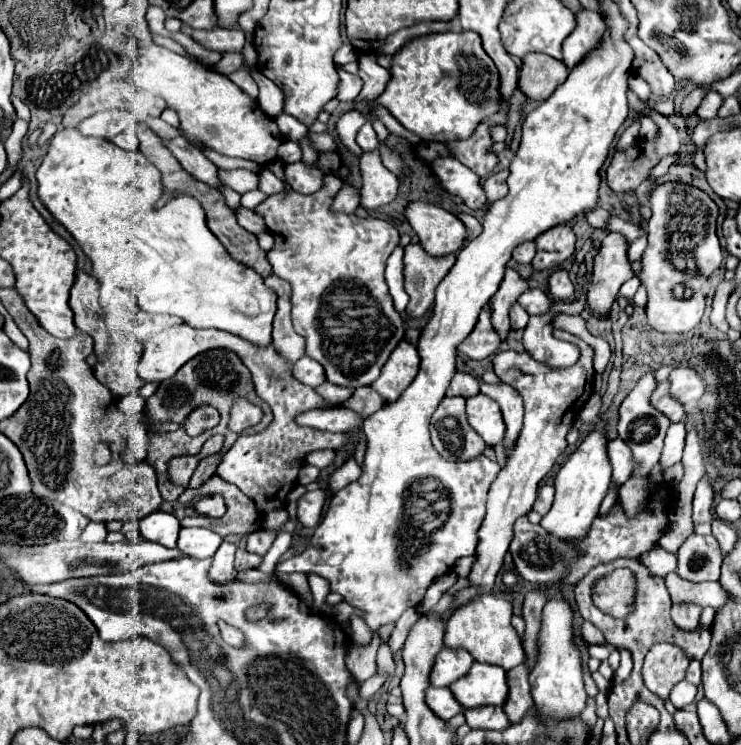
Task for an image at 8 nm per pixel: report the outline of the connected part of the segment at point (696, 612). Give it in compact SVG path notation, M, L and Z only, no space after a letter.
M675 603L671 609L671 617L675 621L675 625L679 629L685 631L693 631L699 627L699 619L701 619L701 607L697 607L695 603Z

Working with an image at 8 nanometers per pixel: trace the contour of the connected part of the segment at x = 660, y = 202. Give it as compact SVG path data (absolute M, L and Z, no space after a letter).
M683 183L657 185L649 195L649 203L651 203L653 215L647 223L649 247L643 253L643 271L641 271L641 281L647 287L647 295L649 295L647 319L649 319L649 325L661 333L687 333L699 325L705 311L705 297L701 293L703 281L715 269L719 269L723 261L723 251L715 233L717 231L717 225L715 225L717 205L701 189L695 189Z

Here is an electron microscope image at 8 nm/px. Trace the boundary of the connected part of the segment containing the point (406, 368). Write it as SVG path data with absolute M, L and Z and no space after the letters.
M403 339L393 349L393 355L387 359L373 387L383 395L385 401L395 401L401 395L401 391L415 379L417 371L419 371L417 349L407 339Z

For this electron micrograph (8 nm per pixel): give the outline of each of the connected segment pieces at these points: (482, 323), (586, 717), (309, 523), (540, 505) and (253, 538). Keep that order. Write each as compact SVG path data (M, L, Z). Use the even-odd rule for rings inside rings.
M483 309L477 321L477 327L473 333L459 345L459 351L465 353L471 359L485 359L489 355L495 355L501 347L501 337L491 325L491 313L489 309Z
M589 697L587 700L587 705L585 709L582 711L580 717L586 723L586 725L592 729L596 723L597 715L596 711L596 704L594 698Z
M311 491L299 499L297 515L305 527L317 527L321 521L321 511L327 501L327 491Z
M543 485L541 489L539 489L539 497L537 497L537 501L535 501L535 511L537 513L541 513L541 515L545 515L547 511L549 511L549 507L551 507L551 503L553 503L553 493L555 493L555 489L551 487L551 485Z
M257 531L251 533L247 537L247 551L255 553L255 555L265 555L269 551L269 547L275 541L275 533L273 531Z

